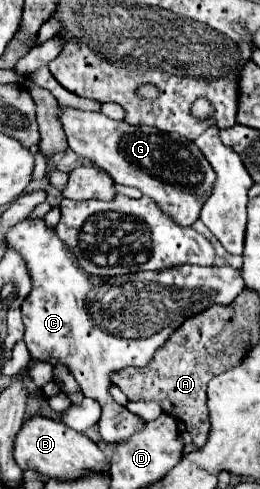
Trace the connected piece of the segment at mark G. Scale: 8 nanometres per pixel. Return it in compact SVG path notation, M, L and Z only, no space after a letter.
M59 107L57 117L69 147L95 167L107 171L115 183L139 189L181 227L189 227L199 219L199 211L211 193L215 171L193 141L153 127L127 125L125 121L109 119L97 111Z

